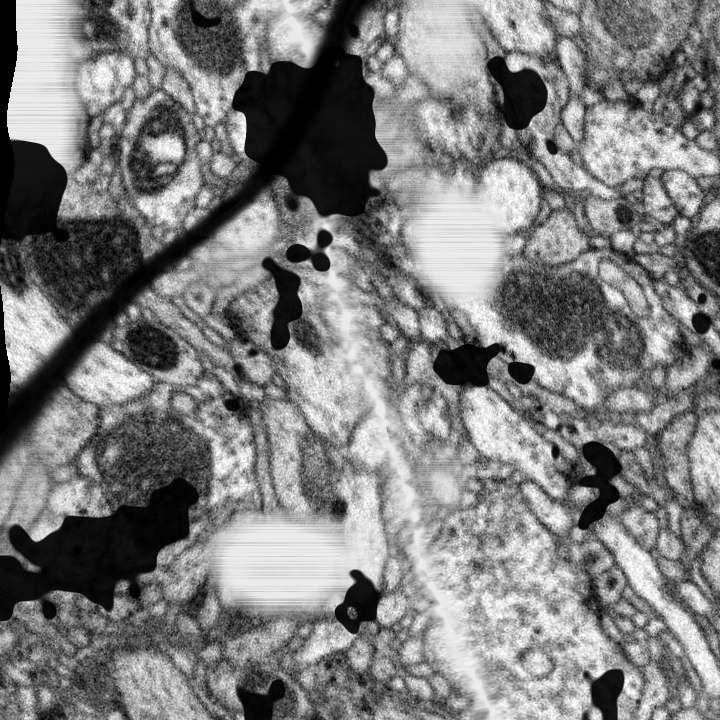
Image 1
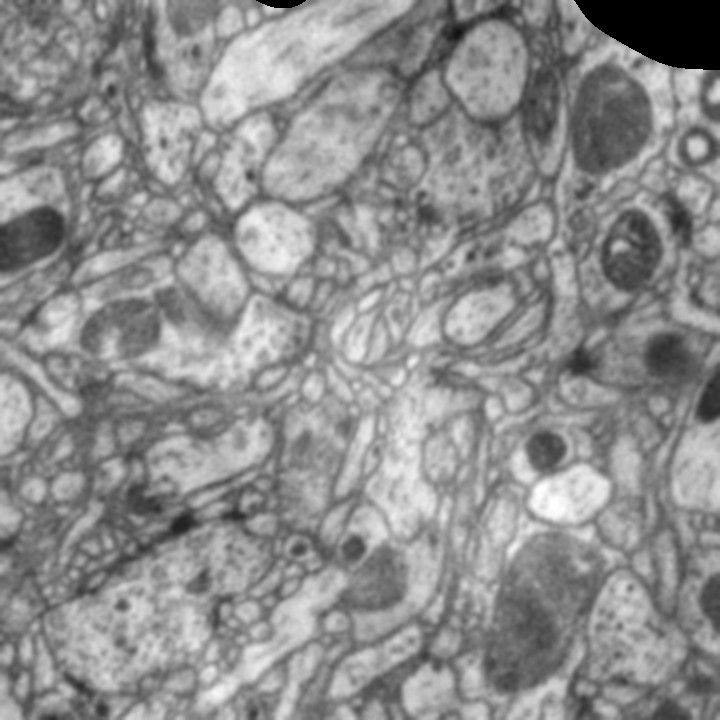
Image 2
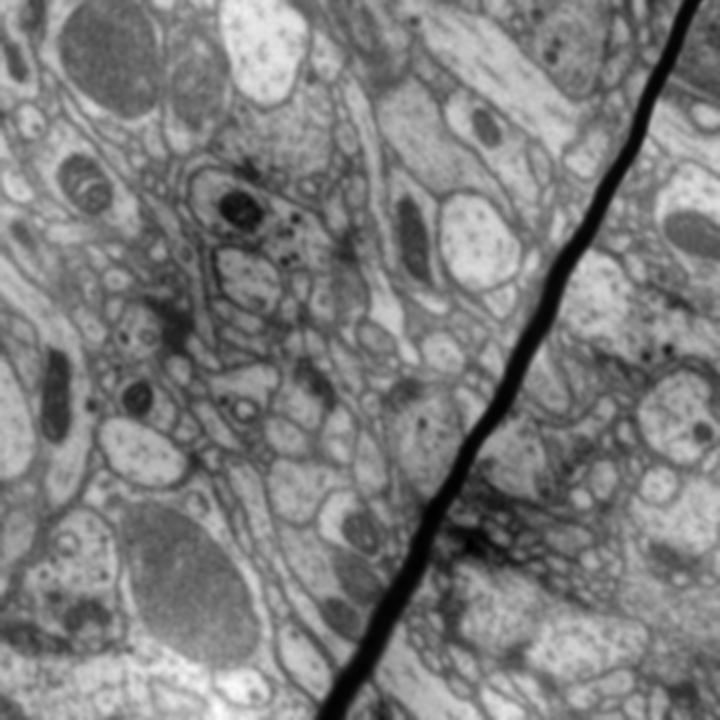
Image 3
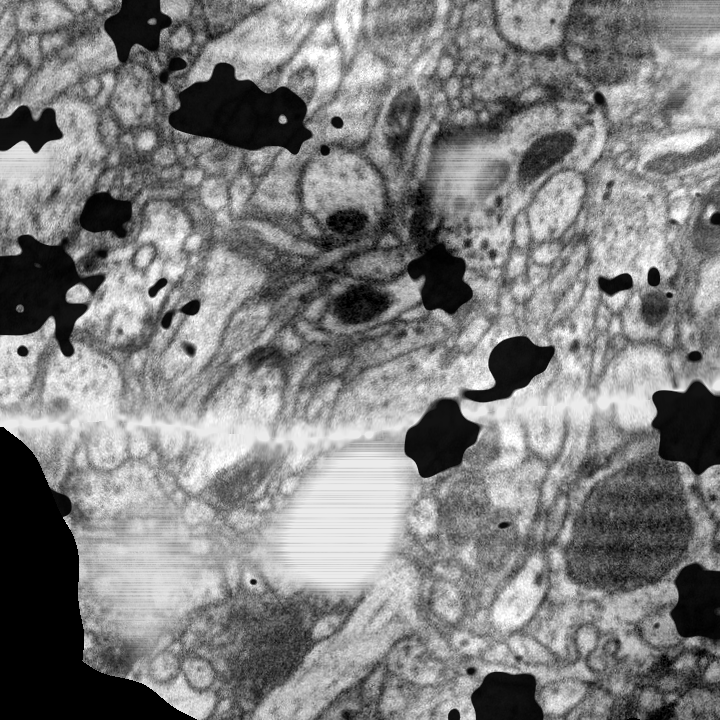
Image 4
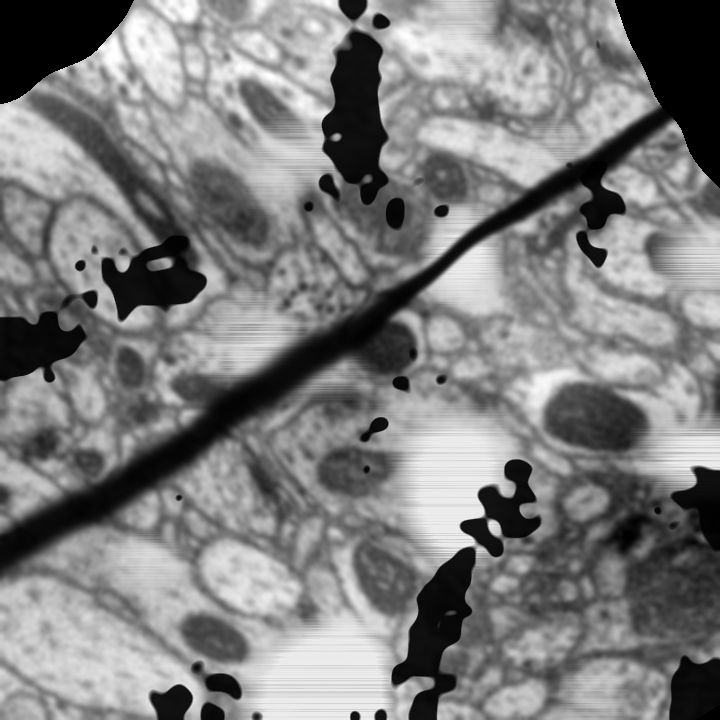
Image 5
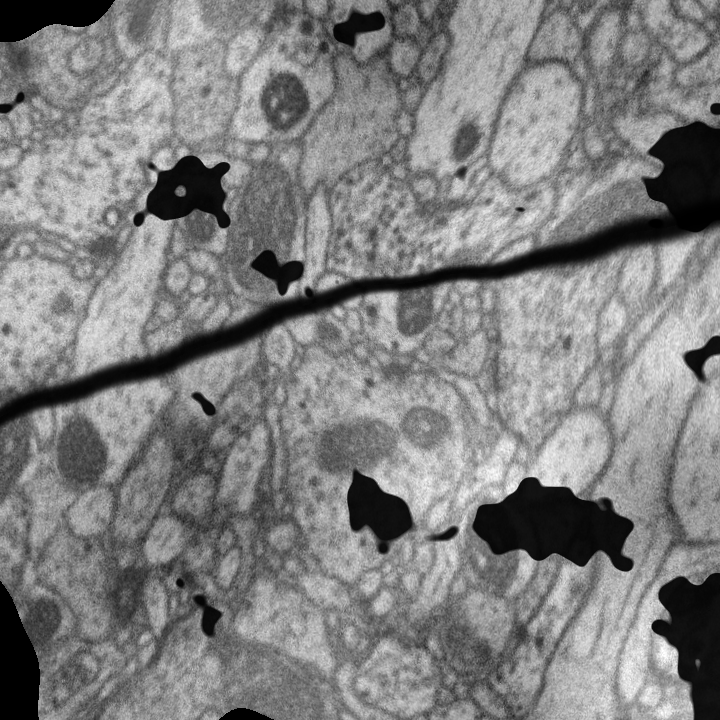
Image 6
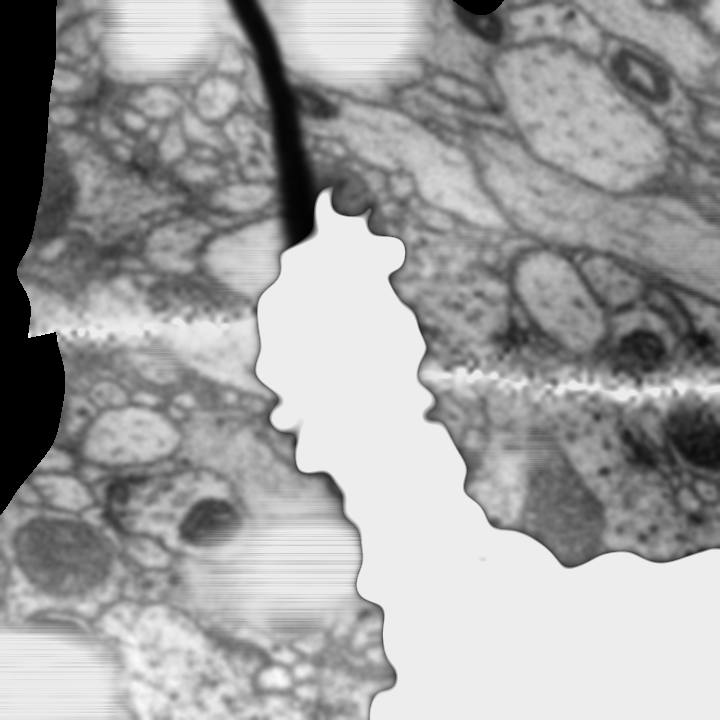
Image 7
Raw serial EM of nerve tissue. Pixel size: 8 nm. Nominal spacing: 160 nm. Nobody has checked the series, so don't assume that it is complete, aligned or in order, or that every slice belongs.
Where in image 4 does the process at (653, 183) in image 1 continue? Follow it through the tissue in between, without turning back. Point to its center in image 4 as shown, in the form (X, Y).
(133, 103)

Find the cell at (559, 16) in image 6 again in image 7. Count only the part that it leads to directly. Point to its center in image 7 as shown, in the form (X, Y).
(171, 245)

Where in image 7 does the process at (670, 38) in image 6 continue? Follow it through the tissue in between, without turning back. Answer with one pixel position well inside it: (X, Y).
(215, 97)

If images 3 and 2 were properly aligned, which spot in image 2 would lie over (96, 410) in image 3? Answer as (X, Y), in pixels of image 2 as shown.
(593, 466)

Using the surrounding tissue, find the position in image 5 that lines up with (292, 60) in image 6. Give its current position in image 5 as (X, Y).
(248, 96)

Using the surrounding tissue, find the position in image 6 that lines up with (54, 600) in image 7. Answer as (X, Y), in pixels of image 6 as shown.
(171, 9)

